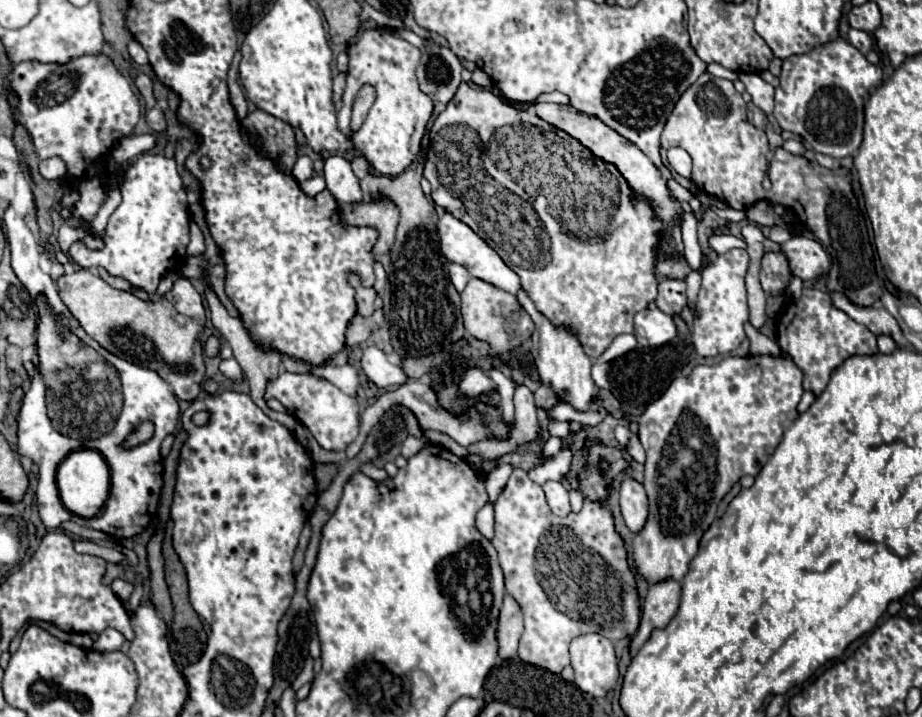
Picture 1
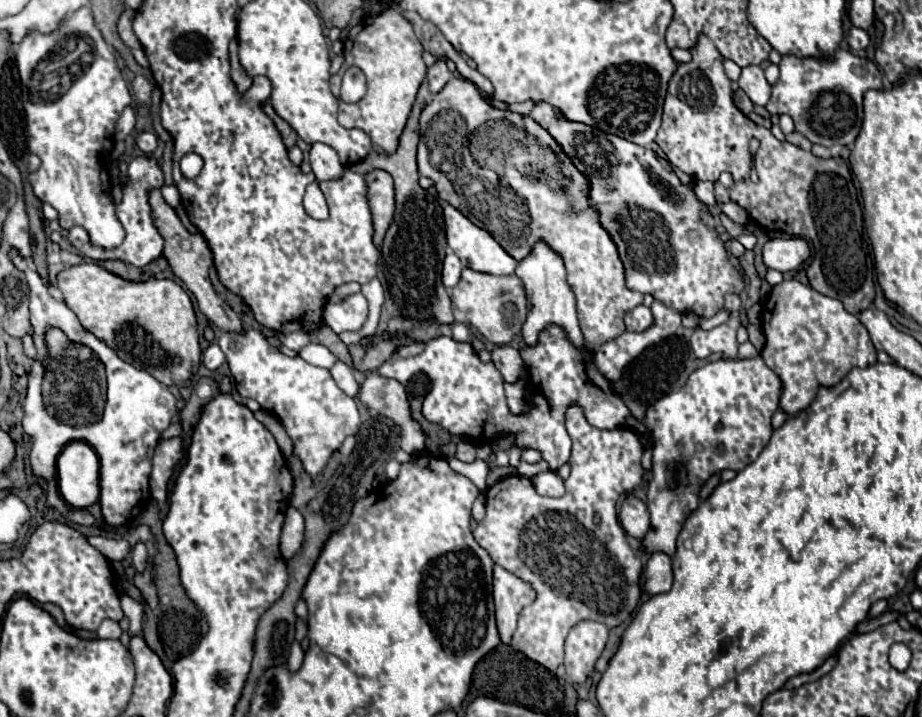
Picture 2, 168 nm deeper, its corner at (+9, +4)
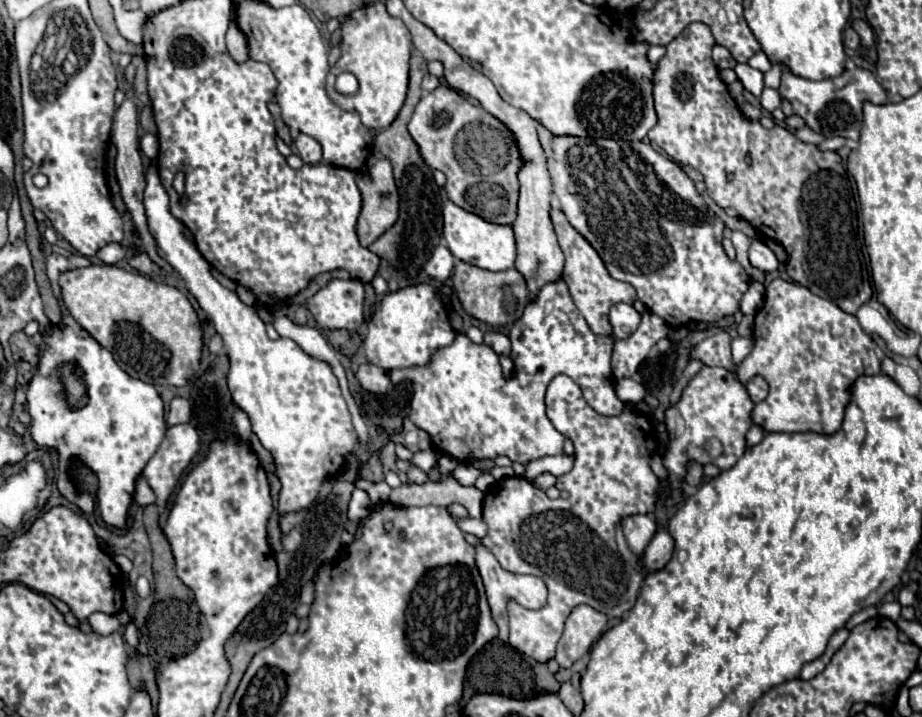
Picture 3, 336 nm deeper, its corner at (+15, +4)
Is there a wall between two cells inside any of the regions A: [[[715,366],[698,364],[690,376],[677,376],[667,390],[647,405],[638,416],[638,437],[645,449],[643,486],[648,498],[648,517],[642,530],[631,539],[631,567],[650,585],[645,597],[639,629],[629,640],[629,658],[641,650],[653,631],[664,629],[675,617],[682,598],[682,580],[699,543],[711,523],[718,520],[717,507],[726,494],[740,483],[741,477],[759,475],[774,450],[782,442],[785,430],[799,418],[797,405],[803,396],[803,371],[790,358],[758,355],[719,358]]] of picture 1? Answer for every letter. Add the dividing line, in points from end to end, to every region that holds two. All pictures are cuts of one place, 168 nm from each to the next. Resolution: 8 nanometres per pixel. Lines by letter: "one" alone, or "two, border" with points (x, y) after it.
A: two, border (680, 584), (676, 580), (668, 578), (650, 585)

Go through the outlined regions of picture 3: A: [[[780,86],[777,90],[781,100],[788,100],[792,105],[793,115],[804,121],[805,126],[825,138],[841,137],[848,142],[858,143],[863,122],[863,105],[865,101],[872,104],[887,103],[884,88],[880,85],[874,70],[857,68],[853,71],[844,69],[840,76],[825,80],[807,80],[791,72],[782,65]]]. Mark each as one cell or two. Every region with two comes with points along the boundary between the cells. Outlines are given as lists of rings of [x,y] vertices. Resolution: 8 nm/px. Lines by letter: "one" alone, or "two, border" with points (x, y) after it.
A: one

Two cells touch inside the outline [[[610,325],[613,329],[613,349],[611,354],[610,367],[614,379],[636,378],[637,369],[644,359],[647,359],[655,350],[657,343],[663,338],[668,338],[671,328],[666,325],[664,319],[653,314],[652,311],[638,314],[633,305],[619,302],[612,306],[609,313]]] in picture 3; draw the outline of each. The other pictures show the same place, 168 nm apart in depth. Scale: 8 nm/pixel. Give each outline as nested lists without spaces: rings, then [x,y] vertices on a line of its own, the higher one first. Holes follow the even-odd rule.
[[[619,302],[612,306],[609,319],[613,329],[613,338],[625,339],[631,336],[640,325],[641,314],[638,314],[633,305]]]
[[[652,311],[644,312],[640,325],[631,336],[614,338],[610,361],[614,379],[636,378],[640,364],[652,354],[650,350],[654,352],[658,341],[668,338],[670,334],[671,328],[664,319]]]

